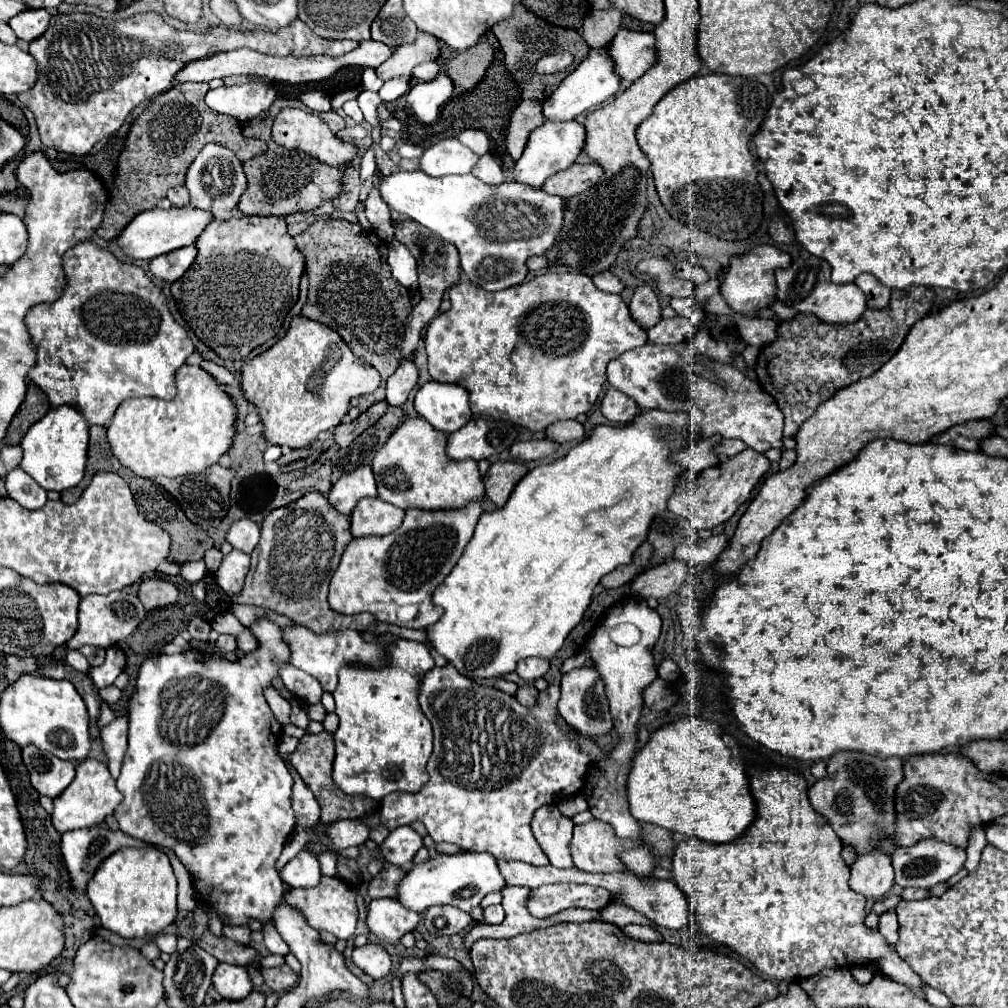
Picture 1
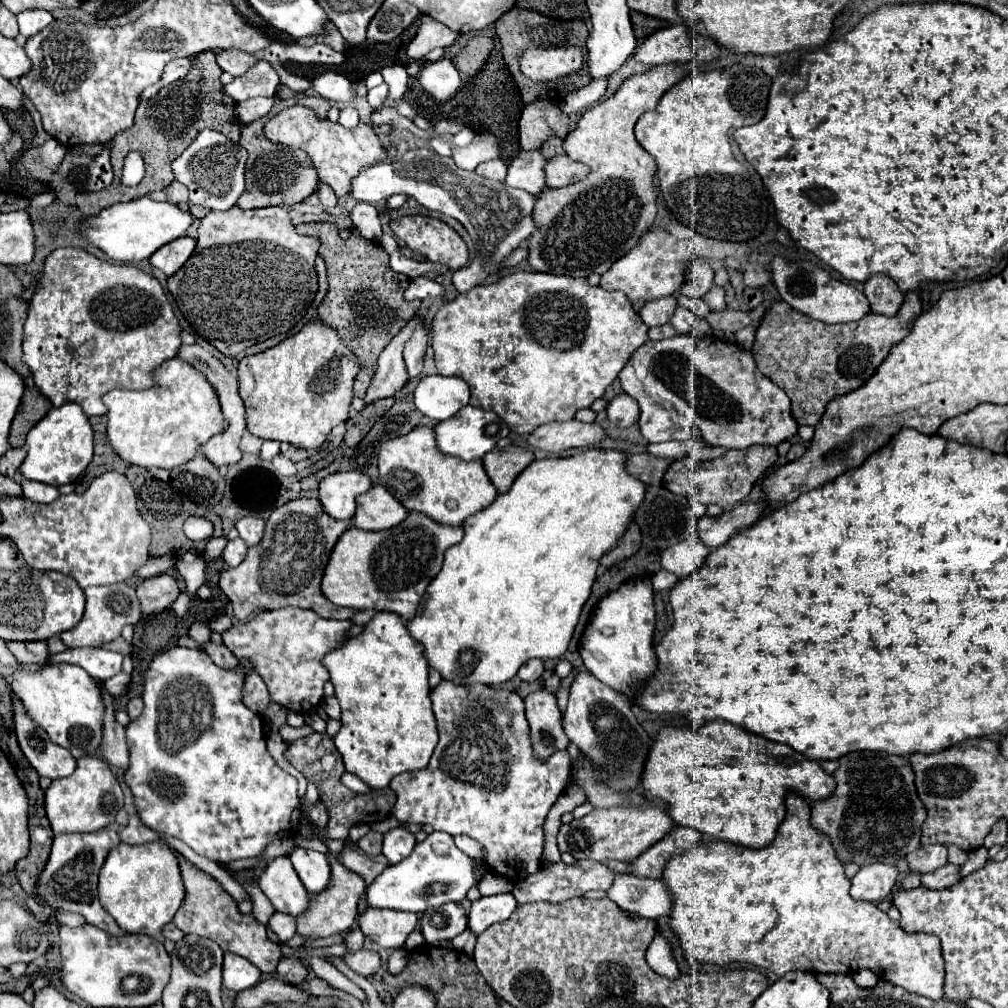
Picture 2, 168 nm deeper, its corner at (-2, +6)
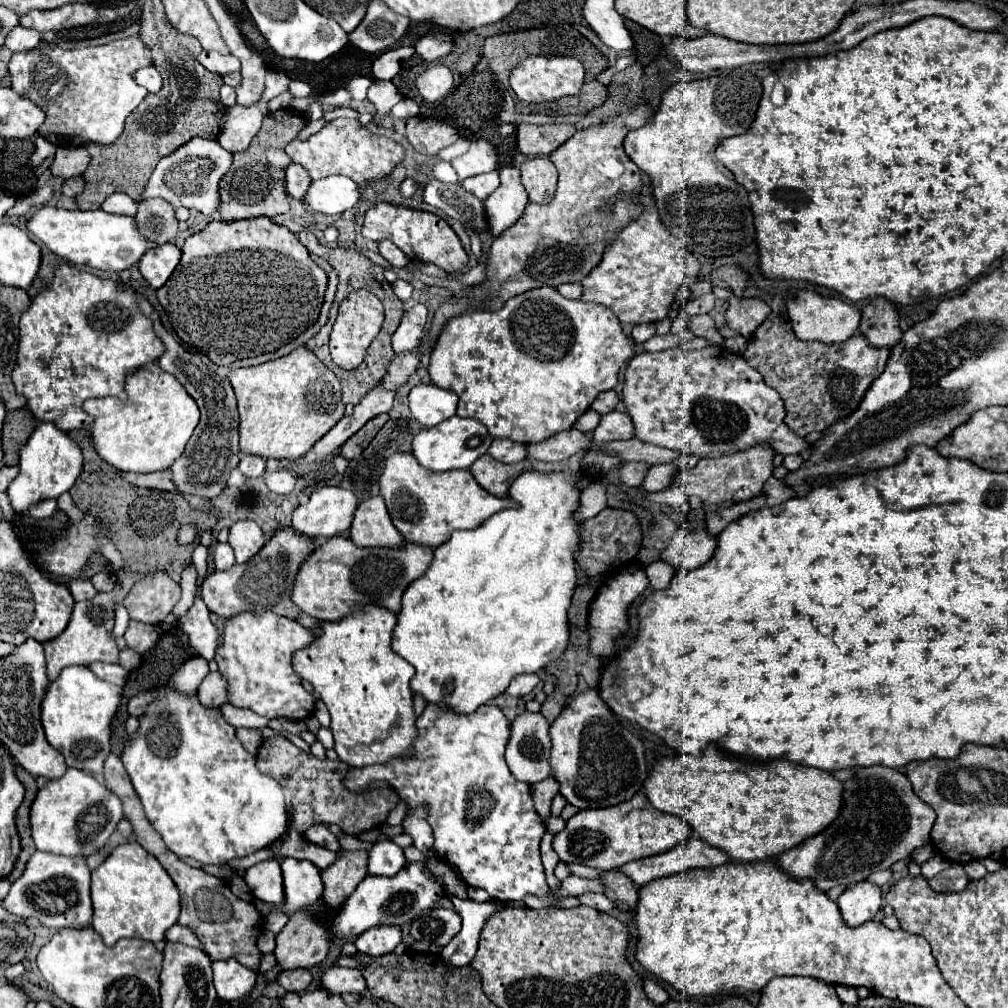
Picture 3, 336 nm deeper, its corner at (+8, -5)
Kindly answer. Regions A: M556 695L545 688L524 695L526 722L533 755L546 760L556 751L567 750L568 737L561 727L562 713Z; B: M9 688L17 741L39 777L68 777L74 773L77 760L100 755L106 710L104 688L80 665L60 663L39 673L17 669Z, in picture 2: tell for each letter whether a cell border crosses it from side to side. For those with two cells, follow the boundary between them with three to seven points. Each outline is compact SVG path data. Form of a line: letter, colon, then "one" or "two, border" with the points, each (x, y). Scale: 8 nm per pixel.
A: one
B: two, border (11, 691), (47, 736), (64, 746), (77, 759)

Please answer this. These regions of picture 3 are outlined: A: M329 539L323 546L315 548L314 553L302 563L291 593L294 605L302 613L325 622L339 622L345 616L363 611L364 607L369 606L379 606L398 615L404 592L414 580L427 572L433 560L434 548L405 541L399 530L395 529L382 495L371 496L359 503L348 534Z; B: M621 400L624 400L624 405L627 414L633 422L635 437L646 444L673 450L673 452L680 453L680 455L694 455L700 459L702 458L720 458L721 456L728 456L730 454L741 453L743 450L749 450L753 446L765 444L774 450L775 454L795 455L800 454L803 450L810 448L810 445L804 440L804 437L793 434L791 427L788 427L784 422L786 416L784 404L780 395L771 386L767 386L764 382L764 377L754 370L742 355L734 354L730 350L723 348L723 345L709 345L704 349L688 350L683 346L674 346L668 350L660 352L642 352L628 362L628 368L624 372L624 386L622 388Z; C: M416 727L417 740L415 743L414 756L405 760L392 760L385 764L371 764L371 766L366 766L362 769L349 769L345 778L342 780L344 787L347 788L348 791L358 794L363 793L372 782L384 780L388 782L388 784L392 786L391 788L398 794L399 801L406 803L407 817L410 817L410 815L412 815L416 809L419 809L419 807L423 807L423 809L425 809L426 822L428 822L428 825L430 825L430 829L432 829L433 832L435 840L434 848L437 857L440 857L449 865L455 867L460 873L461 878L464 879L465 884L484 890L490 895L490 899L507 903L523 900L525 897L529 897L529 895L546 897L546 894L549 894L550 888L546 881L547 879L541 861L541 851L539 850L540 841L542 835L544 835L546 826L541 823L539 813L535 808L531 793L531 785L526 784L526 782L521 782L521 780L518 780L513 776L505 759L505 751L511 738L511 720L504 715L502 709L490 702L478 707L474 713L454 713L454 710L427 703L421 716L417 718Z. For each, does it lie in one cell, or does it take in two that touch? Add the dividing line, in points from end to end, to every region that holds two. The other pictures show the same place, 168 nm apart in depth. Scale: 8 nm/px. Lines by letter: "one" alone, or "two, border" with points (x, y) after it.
A: two, border (347, 534), (359, 546), (393, 547), (399, 546), (404, 540)
B: one
C: one

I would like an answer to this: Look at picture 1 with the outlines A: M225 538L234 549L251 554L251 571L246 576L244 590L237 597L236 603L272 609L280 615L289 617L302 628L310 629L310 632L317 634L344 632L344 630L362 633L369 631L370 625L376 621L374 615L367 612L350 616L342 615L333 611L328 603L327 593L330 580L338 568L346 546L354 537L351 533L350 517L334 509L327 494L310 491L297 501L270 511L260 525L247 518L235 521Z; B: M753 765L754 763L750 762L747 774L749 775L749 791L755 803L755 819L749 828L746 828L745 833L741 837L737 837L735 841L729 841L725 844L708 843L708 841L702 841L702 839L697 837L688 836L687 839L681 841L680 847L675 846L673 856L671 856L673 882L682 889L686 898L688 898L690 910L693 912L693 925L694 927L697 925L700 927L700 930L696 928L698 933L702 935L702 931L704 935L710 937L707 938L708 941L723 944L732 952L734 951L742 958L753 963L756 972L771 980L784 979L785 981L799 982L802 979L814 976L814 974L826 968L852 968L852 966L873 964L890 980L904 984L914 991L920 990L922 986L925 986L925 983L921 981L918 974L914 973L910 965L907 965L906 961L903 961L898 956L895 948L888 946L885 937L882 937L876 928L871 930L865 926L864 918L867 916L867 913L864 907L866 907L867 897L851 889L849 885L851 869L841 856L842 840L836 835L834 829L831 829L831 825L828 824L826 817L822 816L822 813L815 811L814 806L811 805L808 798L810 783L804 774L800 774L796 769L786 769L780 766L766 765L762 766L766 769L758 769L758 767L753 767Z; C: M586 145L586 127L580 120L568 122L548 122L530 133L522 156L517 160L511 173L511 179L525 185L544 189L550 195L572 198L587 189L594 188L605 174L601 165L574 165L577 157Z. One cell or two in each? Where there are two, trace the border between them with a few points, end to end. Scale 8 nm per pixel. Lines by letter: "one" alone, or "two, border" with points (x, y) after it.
A: two, border (260, 525), (259, 541), (251, 554)
B: one
C: two, border (573, 165), (552, 174), (541, 187)

